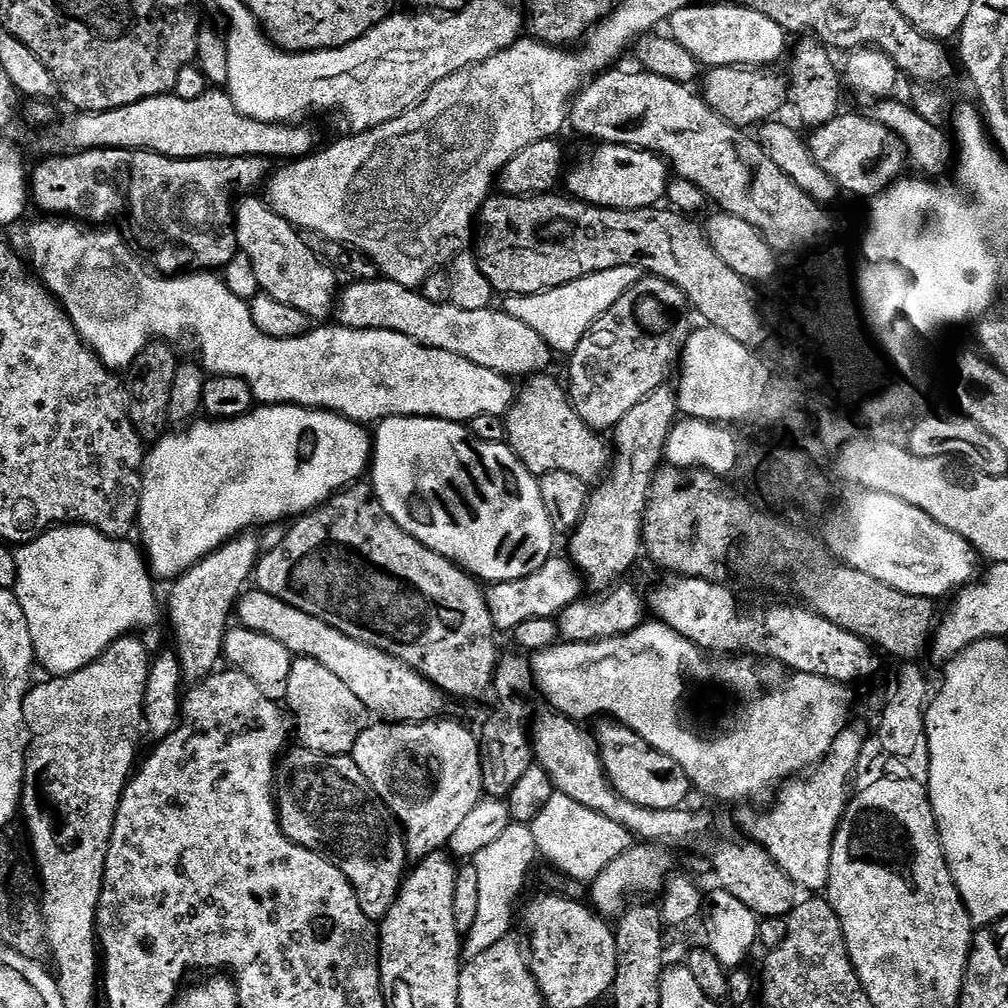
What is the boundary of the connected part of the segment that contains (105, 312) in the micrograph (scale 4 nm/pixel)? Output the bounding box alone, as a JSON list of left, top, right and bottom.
[10,218,518,426]

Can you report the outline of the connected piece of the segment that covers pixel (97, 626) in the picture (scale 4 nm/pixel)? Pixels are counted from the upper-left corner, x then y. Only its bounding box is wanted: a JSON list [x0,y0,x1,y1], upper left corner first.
[14,524,156,677]

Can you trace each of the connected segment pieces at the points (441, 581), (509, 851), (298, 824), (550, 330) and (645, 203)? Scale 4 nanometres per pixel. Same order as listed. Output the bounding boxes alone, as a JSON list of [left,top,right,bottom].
[[254,482,498,700],[462,822,538,957],[274,746,410,922],[502,266,641,354],[566,144,670,210]]

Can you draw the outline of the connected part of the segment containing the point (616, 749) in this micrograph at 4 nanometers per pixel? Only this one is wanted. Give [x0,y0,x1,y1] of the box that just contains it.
[594,718,694,810]

